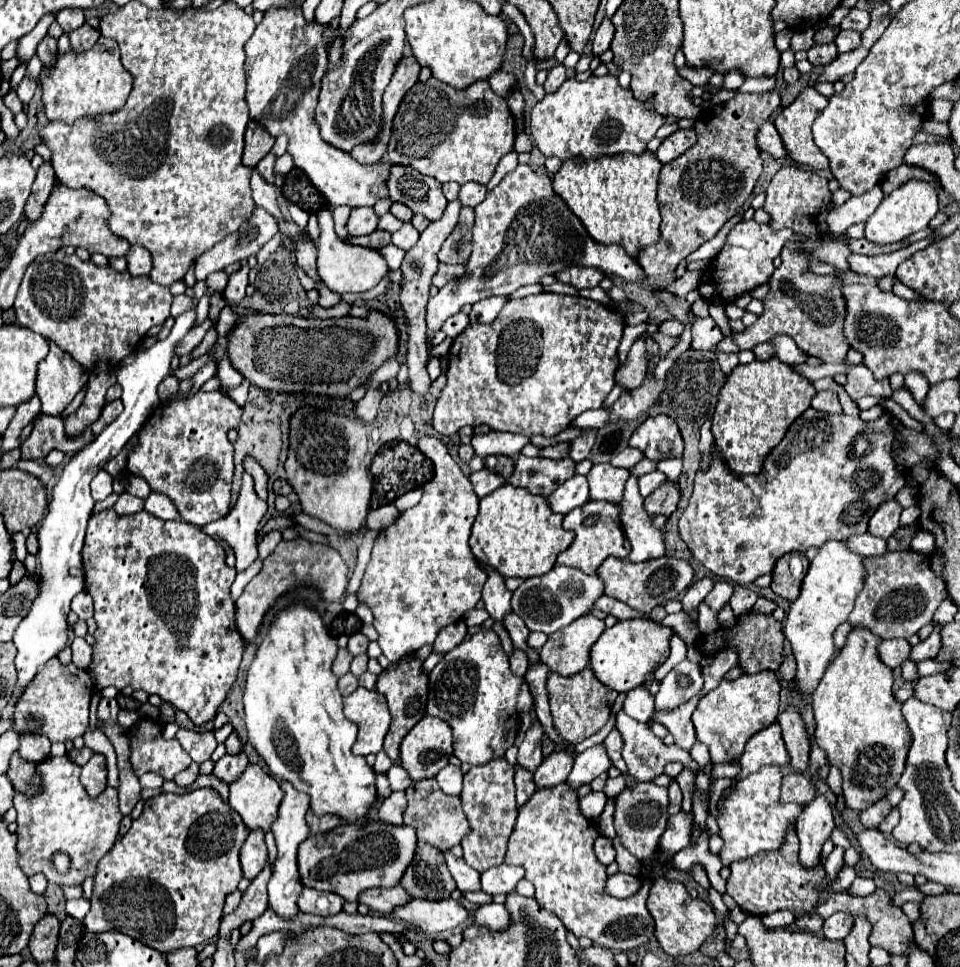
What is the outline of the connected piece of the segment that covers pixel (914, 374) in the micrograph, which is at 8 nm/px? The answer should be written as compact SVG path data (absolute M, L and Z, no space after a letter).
M912 370L912 372L908 372L908 374L904 376L904 384L906 384L906 388L912 392L914 400L916 400L918 404L922 404L924 396L926 396L926 392L928 392L928 388L930 388L928 378L926 378L922 372Z

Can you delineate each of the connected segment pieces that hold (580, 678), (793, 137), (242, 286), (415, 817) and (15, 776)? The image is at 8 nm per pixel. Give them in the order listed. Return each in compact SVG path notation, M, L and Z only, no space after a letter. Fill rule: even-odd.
M590 668L578 672L570 678L564 678L556 672L550 672L550 676L546 680L546 690L548 690L550 712L552 712L552 718L554 718L554 728L568 746L576 746L578 742L596 734L608 722L610 708L612 708L614 700L618 698L616 690L604 686L592 674Z
M808 86L774 120L774 126L776 126L778 134L782 136L782 142L784 142L786 150L788 150L790 158L794 162L798 162L798 164L804 164L804 166L810 166L810 168L816 168L816 170L828 168L828 158L824 158L822 150L812 142L812 122L820 116L820 112L824 110L824 106L828 106L828 98L822 96L814 86Z
M242 266L238 272L230 274L228 286L226 286L226 290L224 290L224 298L226 298L226 300L238 302L238 300L244 298L246 286L248 286L248 272L250 272L250 268L248 268L248 266Z
M434 778L412 782L406 788L406 798L408 798L408 806L406 806L406 812L404 812L404 824L416 826L418 838L428 842L430 846L438 848L440 852L458 846L462 842L462 838L468 834L470 824L468 824L464 812L462 812L460 798L444 794Z
M18 754L12 756L10 768L8 768L8 778L14 784L16 792L26 792L26 794L36 794L38 792L36 764L24 762Z

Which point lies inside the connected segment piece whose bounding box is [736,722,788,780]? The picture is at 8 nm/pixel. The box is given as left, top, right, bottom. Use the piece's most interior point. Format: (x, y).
(767, 747)

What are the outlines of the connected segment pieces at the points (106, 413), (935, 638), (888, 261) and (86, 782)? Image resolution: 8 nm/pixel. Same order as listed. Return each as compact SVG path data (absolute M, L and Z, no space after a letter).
M114 400L114 402L108 402L104 408L102 408L102 414L100 414L100 418L92 424L92 432L94 434L100 434L102 430L104 430L104 426L108 426L108 424L112 424L116 418L118 418L118 414L120 414L120 410L124 410L124 406L122 406L122 402L120 400Z
M936 624L934 626L934 632L922 640L918 646L912 648L910 652L910 660L918 662L918 660L926 660L926 658L934 658L940 650L940 632L942 632L942 624Z
M925 238L910 244L906 248L900 248L892 254L878 254L878 256L864 256L864 254L852 254L848 258L848 264L852 268L852 272L856 274L864 274L864 276L872 276L872 278L886 278L890 276L892 282L898 282L896 278L896 268L900 262L904 262L906 258L910 258L914 252L924 249L933 242L933 238Z
M94 754L82 766L80 782L90 796L98 796L106 788L106 756L104 754Z

